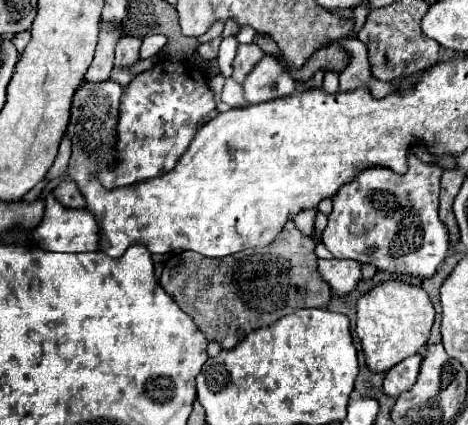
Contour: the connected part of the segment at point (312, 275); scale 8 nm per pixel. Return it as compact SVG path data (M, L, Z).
M288 221L280 235L266 247L260 249L248 249L240 251L240 255L228 255L224 259L208 259L196 251L182 251L180 255L174 255L166 261L160 285L184 313L188 313L200 331L206 335L208 341L220 341L222 349L232 349L240 341L240 337L246 337L250 331L272 325L280 317L294 313L296 309L304 307L328 307L332 289L318 273L318 257L314 253L314 239L302 235L294 221Z

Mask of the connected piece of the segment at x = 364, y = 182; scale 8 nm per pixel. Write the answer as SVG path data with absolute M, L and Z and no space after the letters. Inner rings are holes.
M414 153L408 155L406 175L380 167L362 171L334 197L334 211L328 217L322 243L336 259L370 263L378 271L396 275L432 277L450 249L448 231L438 217L440 177L438 165L424 165Z

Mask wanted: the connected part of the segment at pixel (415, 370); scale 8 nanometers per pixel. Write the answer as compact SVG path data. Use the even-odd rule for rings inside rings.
M416 353L412 357L406 357L404 361L400 361L398 365L394 365L388 373L386 373L386 379L384 379L384 391L390 395L390 397L398 397L402 395L404 391L412 389L416 379L418 379L418 373L420 373L420 363L422 363L422 355Z

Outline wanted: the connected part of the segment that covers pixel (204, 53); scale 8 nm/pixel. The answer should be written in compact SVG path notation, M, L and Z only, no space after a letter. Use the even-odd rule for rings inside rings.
M220 37L218 39L214 39L207 43L202 43L200 47L197 49L197 53L200 55L204 61L212 61L212 59L216 59L216 55L218 55L218 47L220 47Z

